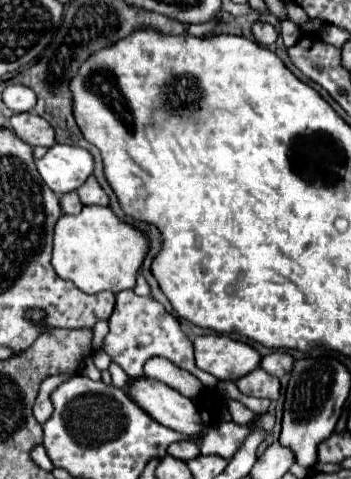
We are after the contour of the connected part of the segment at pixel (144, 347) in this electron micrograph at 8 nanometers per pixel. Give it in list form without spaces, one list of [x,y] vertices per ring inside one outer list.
[[[122,290],[116,294],[116,306],[114,312],[108,320],[110,324],[110,332],[104,340],[104,352],[122,366],[122,370],[130,376],[130,378],[140,378],[144,376],[142,366],[148,358],[154,356],[164,356],[168,360],[172,360],[176,366],[188,370],[190,374],[194,374],[206,388],[215,388],[218,380],[198,368],[194,364],[194,352],[192,352],[192,342],[190,338],[182,332],[180,322],[176,316],[168,314],[164,310],[162,304],[158,304],[154,298],[142,298],[136,296],[132,290]]]

